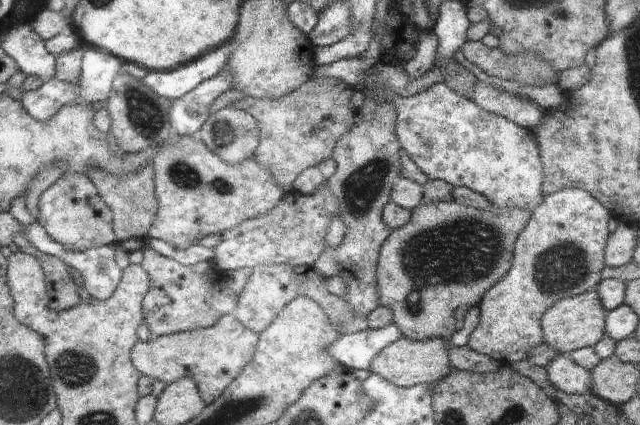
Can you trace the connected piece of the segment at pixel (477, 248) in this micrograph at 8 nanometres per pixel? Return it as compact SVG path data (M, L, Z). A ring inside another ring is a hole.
M454 200L424 203L411 212L410 221L391 230L387 240L381 245L376 272L379 305L391 309L393 324L402 336L417 342L442 338L449 351L452 369L476 373L493 372L494 369L500 368L500 363L495 359L479 354L469 346L459 348L449 343L451 335L459 327L458 321L454 318L454 311L460 306L469 309L478 305L481 297L507 274L513 262L516 238L528 225L532 212L492 205L487 210L480 211L460 205Z

